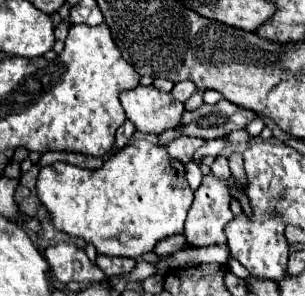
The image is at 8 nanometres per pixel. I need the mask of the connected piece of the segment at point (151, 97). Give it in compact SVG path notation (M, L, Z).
M138 85L132 91L124 91L124 95L120 95L120 101L126 111L126 117L134 123L136 131L140 133L158 137L168 129L184 127L184 105L176 103L176 99L172 99L170 93L158 91L152 85Z

